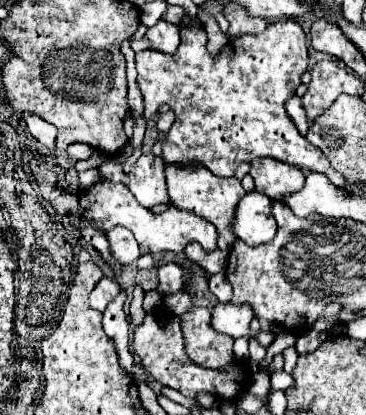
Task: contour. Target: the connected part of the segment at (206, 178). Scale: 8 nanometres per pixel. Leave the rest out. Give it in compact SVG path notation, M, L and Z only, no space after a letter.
M165 165L165 177L167 177L167 189L171 197L171 205L181 209L181 211L191 211L207 221L211 221L217 231L219 231L219 249L229 251L229 247L235 243L235 233L233 233L233 213L237 209L237 201L245 195L241 181L235 177L223 179L223 177L213 177L209 169L199 167L199 165Z

